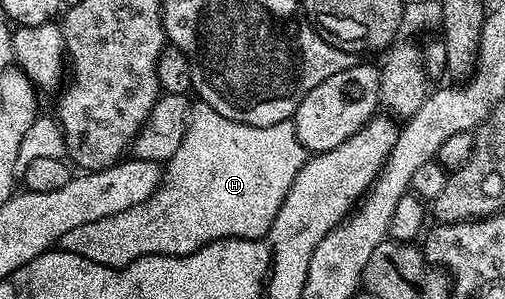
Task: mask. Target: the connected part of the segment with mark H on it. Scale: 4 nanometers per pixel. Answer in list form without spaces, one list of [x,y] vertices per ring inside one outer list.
[[[198,101],[192,107],[189,127],[185,130],[175,156],[169,158],[163,181],[156,192],[145,202],[115,216],[71,228],[71,232],[62,236],[60,245],[79,256],[87,256],[87,260],[95,260],[95,264],[120,268],[137,258],[152,254],[166,254],[176,258],[194,254],[199,248],[220,238],[259,239],[271,228],[306,157],[305,145],[299,140],[292,121],[270,126],[248,126],[227,120],[227,116],[219,116],[215,108]]]

